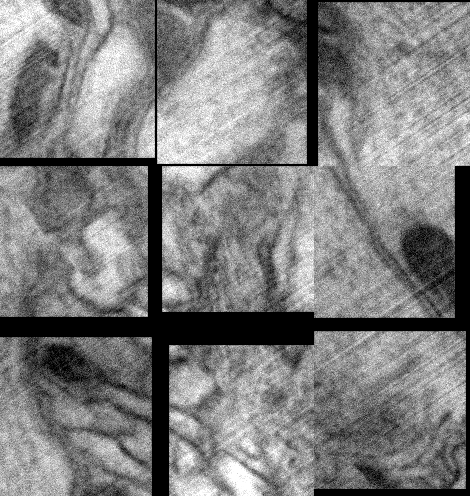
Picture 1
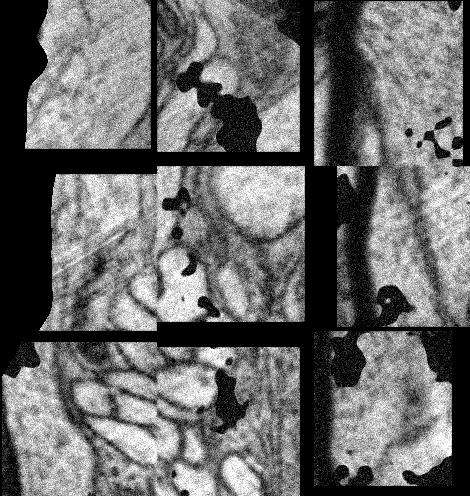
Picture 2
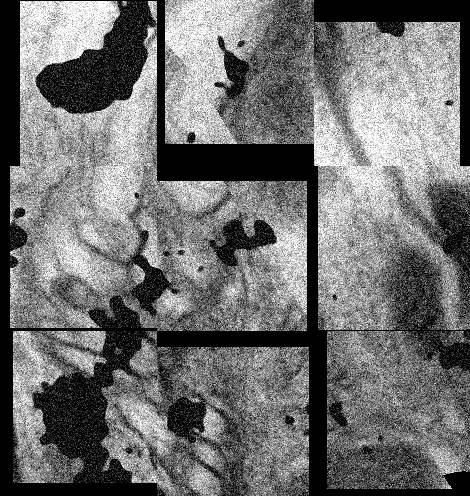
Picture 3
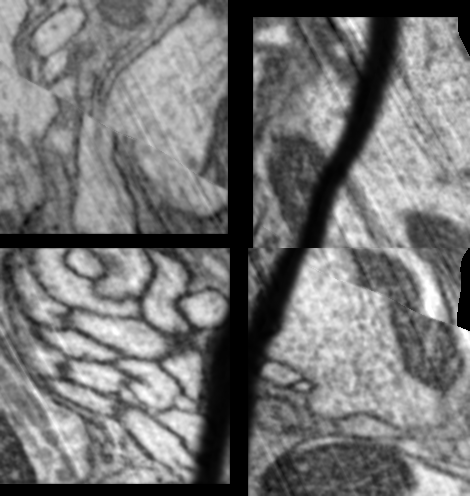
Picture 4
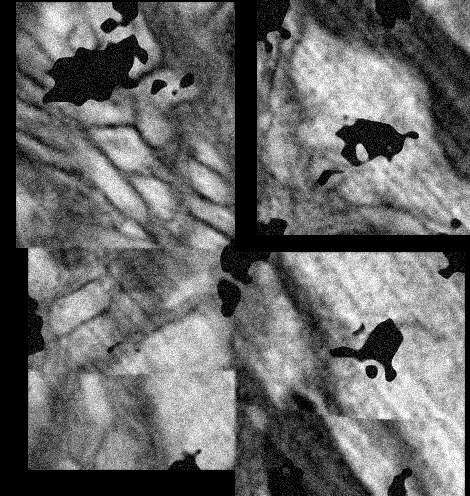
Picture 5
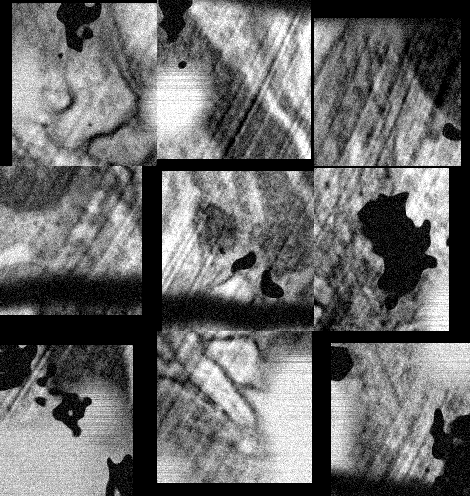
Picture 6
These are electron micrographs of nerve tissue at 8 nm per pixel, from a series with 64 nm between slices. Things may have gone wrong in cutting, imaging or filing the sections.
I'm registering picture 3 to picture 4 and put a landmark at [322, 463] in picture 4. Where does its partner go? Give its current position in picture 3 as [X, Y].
[345, 464]

